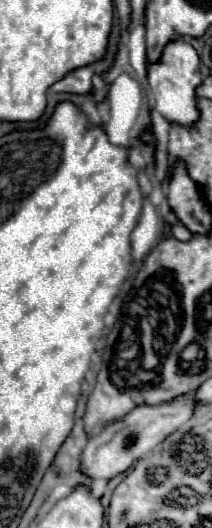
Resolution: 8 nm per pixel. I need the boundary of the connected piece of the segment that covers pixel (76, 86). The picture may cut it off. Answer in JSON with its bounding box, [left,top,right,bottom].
[52,67,94,93]

